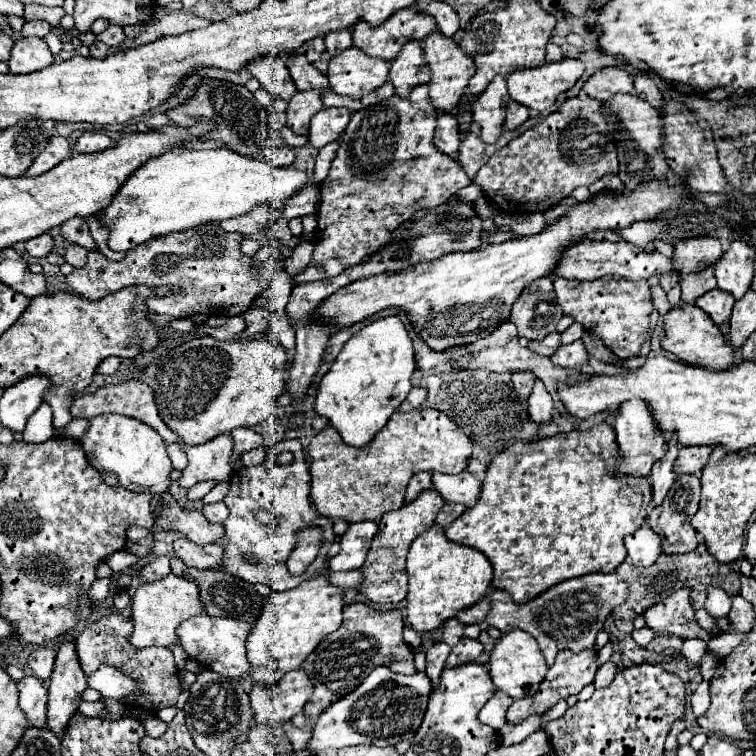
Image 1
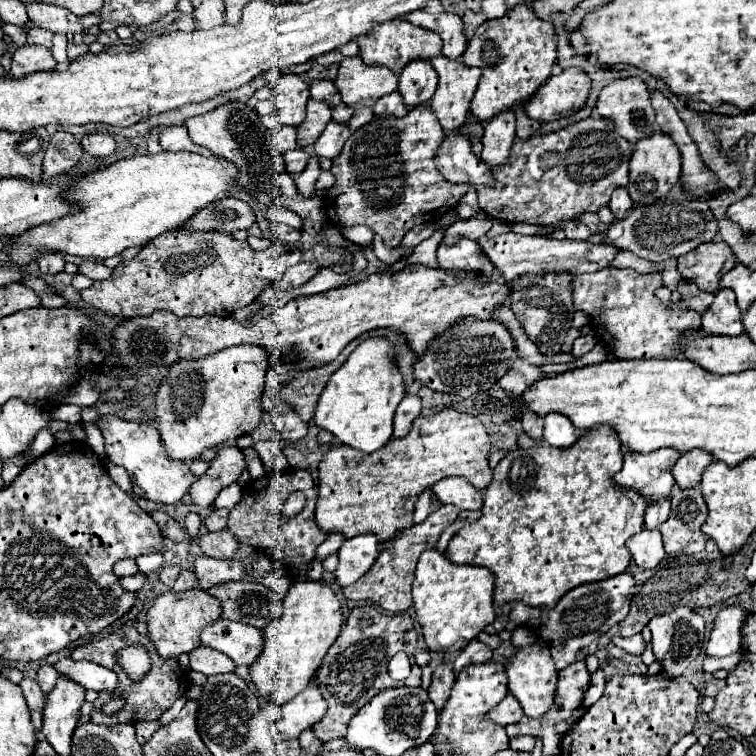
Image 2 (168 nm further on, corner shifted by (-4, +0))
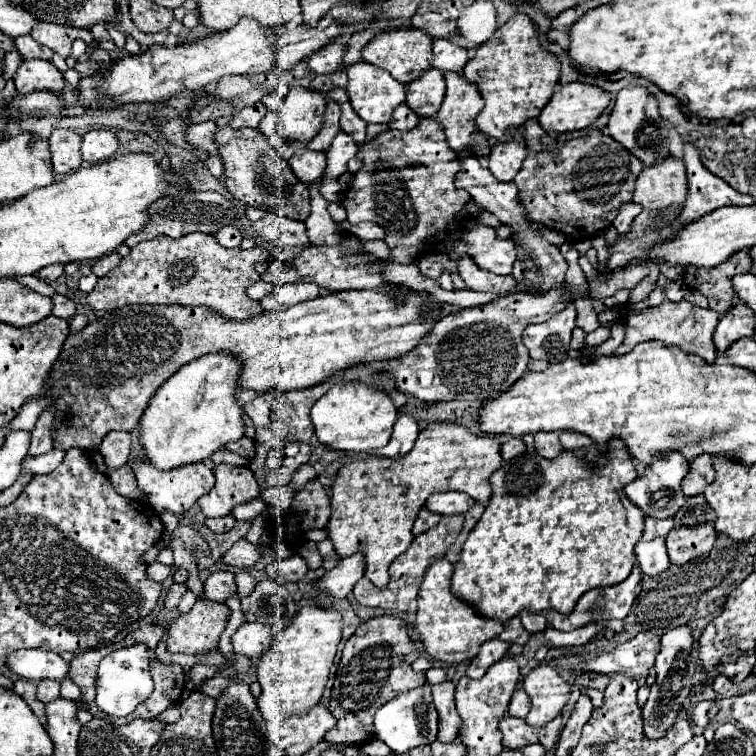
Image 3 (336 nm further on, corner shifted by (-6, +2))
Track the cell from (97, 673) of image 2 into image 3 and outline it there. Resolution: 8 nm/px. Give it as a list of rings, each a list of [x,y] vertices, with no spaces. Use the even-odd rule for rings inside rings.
[[[22,650],[14,652],[8,660],[8,666],[24,678],[30,680],[42,680],[50,678],[54,682],[62,682],[68,678],[68,662],[54,652],[44,652],[44,650]]]

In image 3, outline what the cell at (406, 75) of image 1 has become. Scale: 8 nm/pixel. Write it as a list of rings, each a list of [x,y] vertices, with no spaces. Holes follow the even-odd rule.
[[[430,68],[418,76],[418,80],[406,84],[406,104],[418,116],[436,116],[442,96],[446,92],[444,76],[440,70]]]

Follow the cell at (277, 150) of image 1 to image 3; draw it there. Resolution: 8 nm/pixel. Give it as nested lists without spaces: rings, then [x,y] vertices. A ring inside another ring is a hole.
[[[302,148],[288,162],[290,162],[292,172],[298,176],[298,180],[302,180],[304,184],[310,184],[310,182],[322,178],[324,168],[326,168],[326,154]]]

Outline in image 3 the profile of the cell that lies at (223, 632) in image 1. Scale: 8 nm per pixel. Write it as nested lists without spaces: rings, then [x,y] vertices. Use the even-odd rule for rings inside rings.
[[[244,622],[232,634],[232,648],[236,654],[254,658],[254,656],[266,652],[270,648],[272,640],[274,640],[274,636],[268,626],[258,624],[258,622]]]

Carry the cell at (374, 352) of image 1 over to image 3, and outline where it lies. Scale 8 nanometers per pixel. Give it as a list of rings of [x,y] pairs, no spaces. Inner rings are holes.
[[[360,380],[334,384],[320,400],[312,406],[310,412],[316,436],[322,444],[332,450],[352,450],[362,454],[374,454],[384,448],[392,436],[392,426],[398,418],[398,408],[392,398],[378,390],[370,388]]]

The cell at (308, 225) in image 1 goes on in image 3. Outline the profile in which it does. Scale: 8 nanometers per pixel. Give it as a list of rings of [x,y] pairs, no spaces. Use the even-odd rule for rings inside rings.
[[[220,126],[216,128],[214,142],[218,150],[228,146],[228,166],[224,166],[224,186],[236,200],[254,208],[266,208],[286,218],[296,218],[300,222],[308,218],[310,202],[308,202],[306,184],[302,184],[294,176],[294,172],[290,170],[290,164],[276,154],[276,150],[268,144],[268,138],[258,128],[234,130],[230,126]]]

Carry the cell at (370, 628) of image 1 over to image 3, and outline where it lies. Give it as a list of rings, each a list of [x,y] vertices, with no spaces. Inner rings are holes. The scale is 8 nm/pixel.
[[[378,616],[360,622],[356,632],[346,640],[342,658],[336,668],[330,712],[336,718],[336,726],[326,732],[324,740],[332,744],[358,744],[374,738],[374,712],[394,696],[420,688],[426,684],[424,672],[414,672],[412,662],[420,656],[414,640],[408,634],[408,626],[398,616]]]

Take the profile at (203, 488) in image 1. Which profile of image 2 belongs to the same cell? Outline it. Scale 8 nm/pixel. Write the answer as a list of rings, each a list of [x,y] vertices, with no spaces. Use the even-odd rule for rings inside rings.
[[[192,512],[192,514],[186,516],[186,532],[188,532],[190,540],[198,538],[198,534],[200,534],[200,524],[202,524],[202,520],[200,520],[200,516],[198,516],[196,512]]]

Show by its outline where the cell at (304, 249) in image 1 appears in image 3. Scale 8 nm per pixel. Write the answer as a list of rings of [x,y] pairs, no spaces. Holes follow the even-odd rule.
[[[290,282],[282,286],[274,286],[262,300],[262,310],[286,310],[300,302],[318,298],[320,288],[312,282]]]

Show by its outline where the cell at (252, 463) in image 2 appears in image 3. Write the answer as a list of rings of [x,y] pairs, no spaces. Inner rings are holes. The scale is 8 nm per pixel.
[[[244,436],[244,438],[240,438],[240,440],[232,442],[232,444],[228,444],[226,448],[232,450],[232,452],[236,452],[236,454],[240,454],[240,456],[244,456],[246,460],[252,460],[256,456],[256,444],[248,436]]]

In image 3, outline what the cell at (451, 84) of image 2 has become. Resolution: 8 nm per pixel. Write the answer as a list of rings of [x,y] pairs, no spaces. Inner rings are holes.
[[[444,72],[446,96],[436,114],[442,124],[446,140],[454,152],[468,146],[470,134],[476,130],[476,114],[482,110],[482,96],[478,86],[458,72]]]

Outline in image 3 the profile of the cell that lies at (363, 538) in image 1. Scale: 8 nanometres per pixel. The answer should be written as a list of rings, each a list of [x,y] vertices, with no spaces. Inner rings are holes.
[[[356,552],[352,556],[340,558],[340,562],[330,572],[322,574],[318,586],[336,598],[346,598],[352,592],[354,584],[364,576],[364,570],[366,558],[362,552]]]

